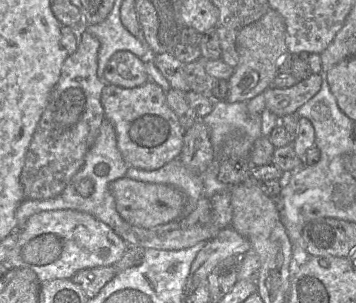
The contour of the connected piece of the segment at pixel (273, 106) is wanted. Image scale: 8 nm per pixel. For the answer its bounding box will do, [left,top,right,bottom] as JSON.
[263,73,322,118]

